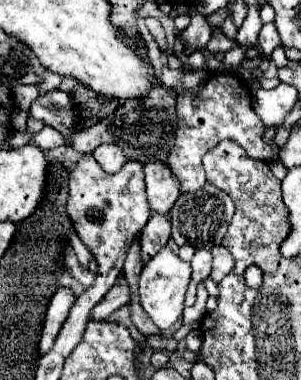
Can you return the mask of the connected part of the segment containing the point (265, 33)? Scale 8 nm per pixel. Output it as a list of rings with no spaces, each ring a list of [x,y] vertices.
[[[274,22],[270,24],[264,24],[262,30],[260,30],[260,36],[258,36],[258,44],[262,46],[264,50],[264,56],[270,56],[272,50],[276,46],[280,46],[280,40],[278,40],[278,30],[274,28]]]

